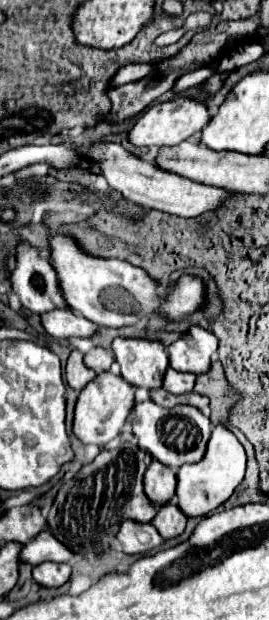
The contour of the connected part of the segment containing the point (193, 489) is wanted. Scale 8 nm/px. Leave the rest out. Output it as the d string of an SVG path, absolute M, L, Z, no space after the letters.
M219 422L213 428L203 460L197 464L185 464L177 470L179 508L187 516L207 516L211 510L215 510L233 494L233 490L243 480L243 474L245 474L245 450L235 438L235 434L229 430L229 426Z

